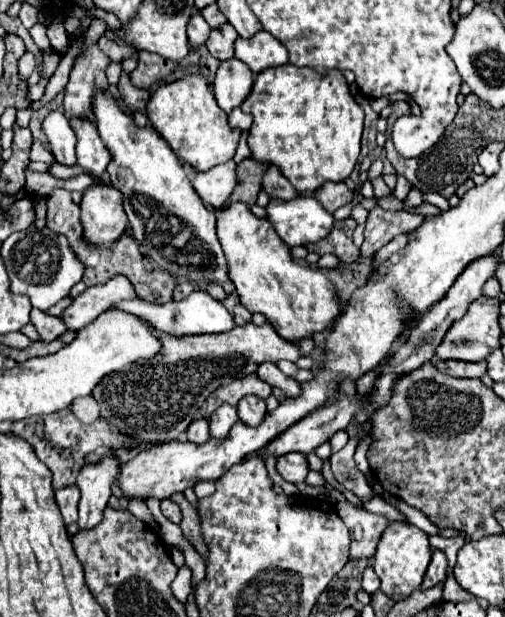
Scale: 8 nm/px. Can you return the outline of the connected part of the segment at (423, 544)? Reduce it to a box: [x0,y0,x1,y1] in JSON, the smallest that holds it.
[373,522,431,600]

